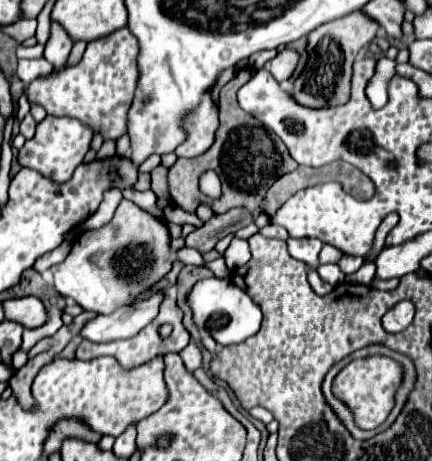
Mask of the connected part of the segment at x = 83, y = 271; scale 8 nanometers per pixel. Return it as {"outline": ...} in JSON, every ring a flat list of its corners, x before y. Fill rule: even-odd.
{"outline":[[130,200,120,202,114,218,100,230,80,234,68,258,50,268,56,290,96,314,112,314,120,306,134,304,138,294,146,292,172,270,170,232,160,220]]}

